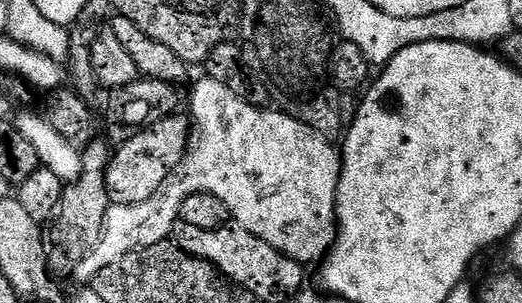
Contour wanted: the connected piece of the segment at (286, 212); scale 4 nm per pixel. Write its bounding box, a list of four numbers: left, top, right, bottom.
[73,76,343,282]

